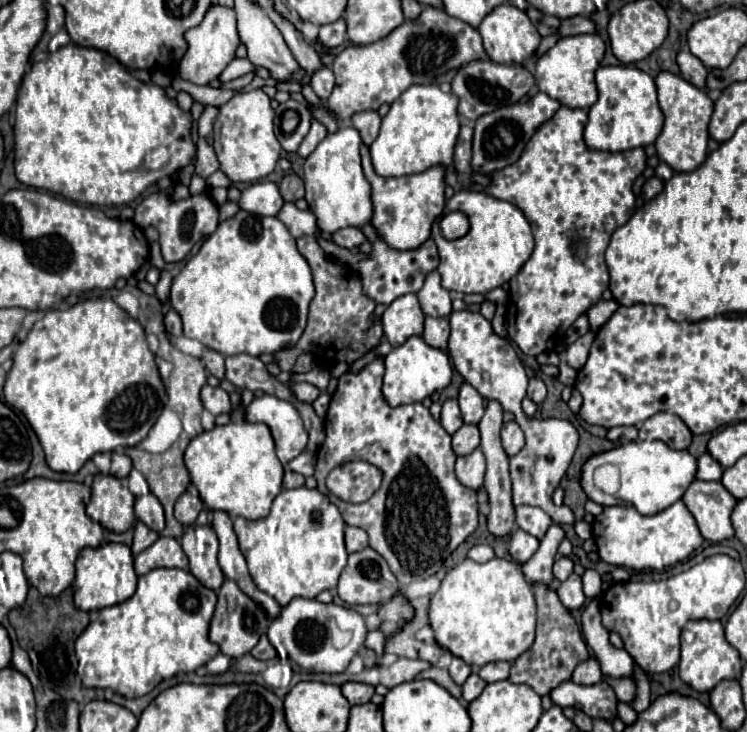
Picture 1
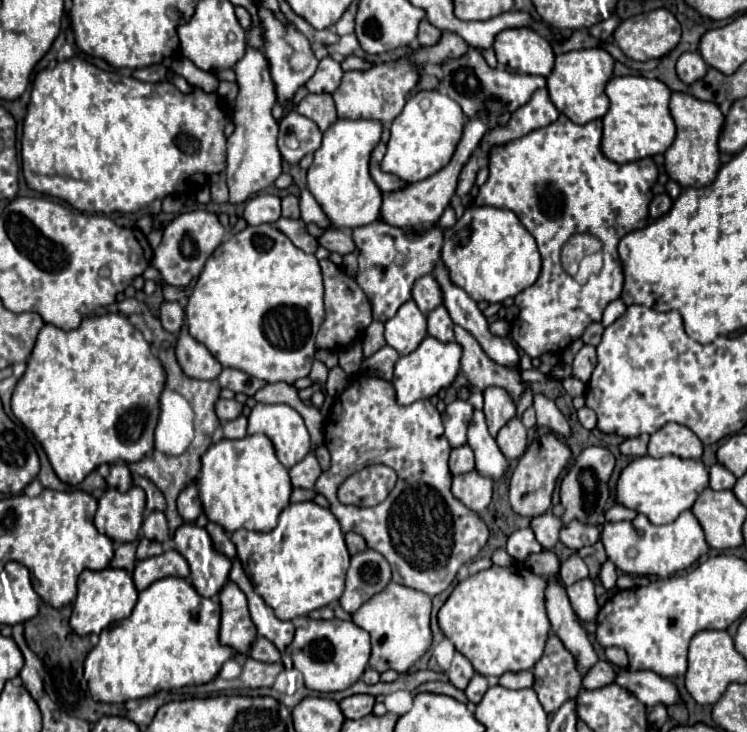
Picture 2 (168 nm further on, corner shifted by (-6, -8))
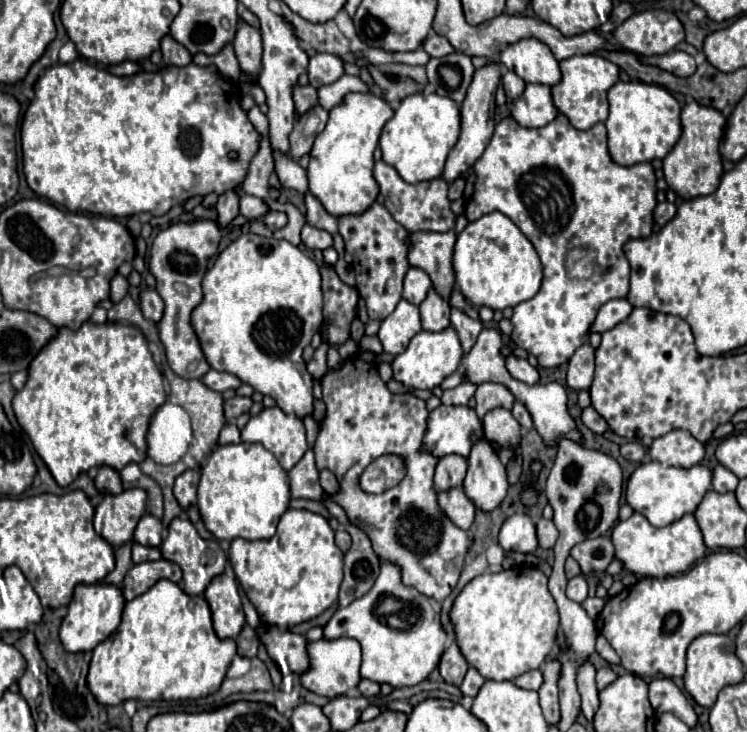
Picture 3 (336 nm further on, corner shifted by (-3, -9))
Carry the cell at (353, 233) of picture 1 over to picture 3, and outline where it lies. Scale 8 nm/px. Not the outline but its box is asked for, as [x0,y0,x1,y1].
[300,224,332,250]

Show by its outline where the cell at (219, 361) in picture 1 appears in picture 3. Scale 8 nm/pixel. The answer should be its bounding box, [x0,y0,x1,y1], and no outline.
[148,220,222,378]

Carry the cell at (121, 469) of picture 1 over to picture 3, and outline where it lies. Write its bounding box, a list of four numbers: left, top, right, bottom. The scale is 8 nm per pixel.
[94,466,122,494]

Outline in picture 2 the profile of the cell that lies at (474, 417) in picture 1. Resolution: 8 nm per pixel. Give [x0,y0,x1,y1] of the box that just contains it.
[467,409,509,479]

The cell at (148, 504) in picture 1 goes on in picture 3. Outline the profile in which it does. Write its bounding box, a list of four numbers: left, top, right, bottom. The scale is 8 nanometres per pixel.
[134,514,162,548]

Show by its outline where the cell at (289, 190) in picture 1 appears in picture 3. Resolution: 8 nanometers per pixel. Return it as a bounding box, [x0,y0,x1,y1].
[262,212,288,230]

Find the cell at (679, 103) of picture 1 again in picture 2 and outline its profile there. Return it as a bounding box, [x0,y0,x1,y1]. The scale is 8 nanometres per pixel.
[665,93,723,187]

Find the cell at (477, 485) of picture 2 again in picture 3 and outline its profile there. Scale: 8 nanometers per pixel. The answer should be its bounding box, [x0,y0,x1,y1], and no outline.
[438,488,476,530]

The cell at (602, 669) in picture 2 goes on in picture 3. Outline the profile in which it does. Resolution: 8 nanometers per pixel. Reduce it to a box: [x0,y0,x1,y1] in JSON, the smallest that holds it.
[596,666,618,690]

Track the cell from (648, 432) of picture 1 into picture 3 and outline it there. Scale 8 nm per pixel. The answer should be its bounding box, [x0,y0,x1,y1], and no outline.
[650,430,704,468]

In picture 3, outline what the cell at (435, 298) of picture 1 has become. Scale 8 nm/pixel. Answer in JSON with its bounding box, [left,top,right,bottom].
[402,268,432,304]

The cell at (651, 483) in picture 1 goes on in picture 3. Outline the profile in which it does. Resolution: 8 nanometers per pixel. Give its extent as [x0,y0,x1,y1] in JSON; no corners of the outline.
[626,462,712,528]

